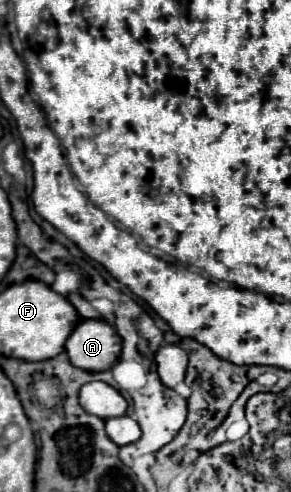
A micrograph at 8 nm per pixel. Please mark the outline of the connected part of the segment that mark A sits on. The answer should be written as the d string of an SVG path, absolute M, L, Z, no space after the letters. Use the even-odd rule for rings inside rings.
M82 320L66 340L66 354L76 368L104 372L118 362L120 336L104 320Z

